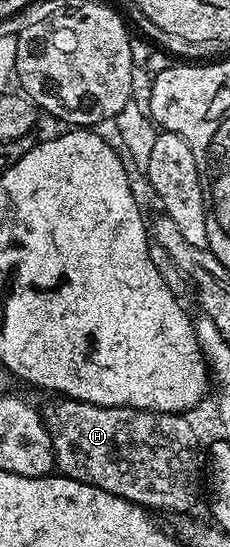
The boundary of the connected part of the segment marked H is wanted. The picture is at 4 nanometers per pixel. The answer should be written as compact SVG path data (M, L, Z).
M56 399L49 407L48 413L43 414L42 420L48 427L48 433L52 437L52 455L54 465L63 476L74 479L78 483L86 483L98 487L102 491L110 491L110 495L124 493L124 499L134 502L150 511L160 509L162 511L174 511L182 513L190 510L196 503L198 495L202 493L202 445L196 438L196 429L187 420L187 416L179 413L148 413L144 409L107 409L101 405L91 405L85 401L73 401L71 399Z

